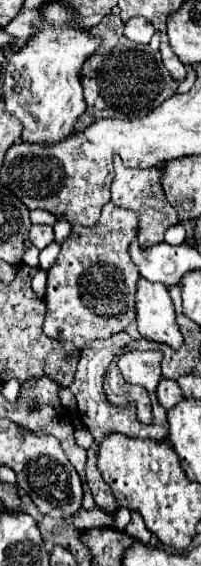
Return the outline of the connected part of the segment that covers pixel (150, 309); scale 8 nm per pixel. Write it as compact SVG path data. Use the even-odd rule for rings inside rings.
M139 280L137 288L137 326L143 338L161 342L179 350L183 344L181 328L175 320L175 308L167 288L159 282Z

